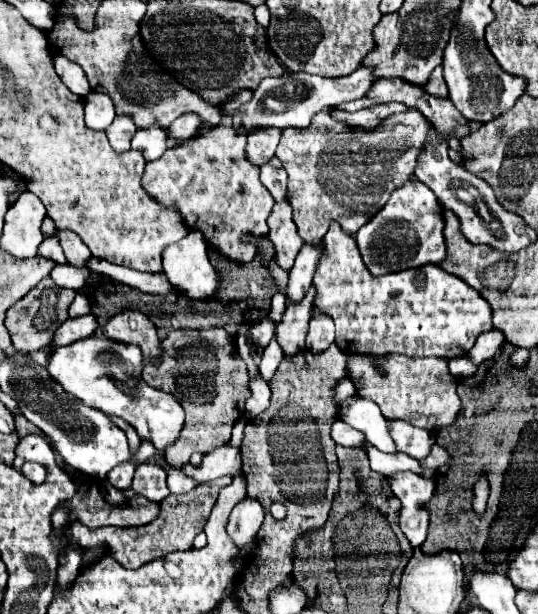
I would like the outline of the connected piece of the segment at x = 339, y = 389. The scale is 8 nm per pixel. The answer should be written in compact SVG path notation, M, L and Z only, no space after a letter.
M342 380L338 386L336 386L336 400L338 400L338 404L342 404L346 398L350 398L350 396L354 396L354 386L352 386L352 382L350 380Z

